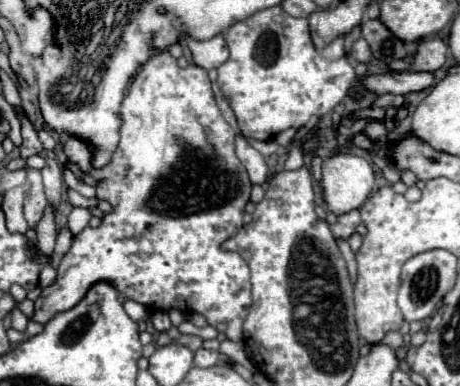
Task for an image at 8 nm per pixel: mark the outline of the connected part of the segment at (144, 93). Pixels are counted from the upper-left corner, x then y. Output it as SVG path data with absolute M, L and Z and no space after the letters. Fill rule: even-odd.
M167 51L161 53L161 55L155 55L151 57L139 71L137 75L133 77L131 85L129 85L129 91L123 99L123 105L121 105L121 117L123 117L123 125L121 125L121 141L119 141L119 147L117 151L113 153L111 157L111 163L103 169L93 169L91 167L91 151L87 147L87 143L83 143L81 139L75 139L75 137L69 137L67 143L65 143L65 155L69 161L77 163L83 171L89 171L93 173L93 177L101 179L101 183L97 185L97 197L99 199L105 199L111 203L113 211L107 213L101 221L101 225L97 229L83 229L79 235L75 235L73 239L73 245L69 249L69 253L63 257L59 269L57 269L57 279L53 285L45 287L39 295L39 299L35 301L35 313L33 317L29 317L31 321L35 323L41 323L45 325L53 315L61 313L61 311L67 311L71 307L75 307L83 297L85 293L89 291L89 287L97 281L109 281L121 297L129 297L129 299L135 299L137 303L149 307L149 309L161 309L161 311L169 311L169 309L179 309L183 313L201 313L207 323L211 327L215 327L217 331L223 331L227 335L227 339L231 341L241 341L243 339L243 321L247 317L247 311L251 307L251 283L249 283L249 265L247 261L243 261L243 257L239 257L239 253L233 253L233 251L225 251L221 249L223 243L233 237L241 227L243 227L243 213L245 213L245 205L249 203L249 195L251 195L251 181L247 177L247 169L243 169L243 163L235 157L235 131L227 125L227 121L223 119L221 111L217 109L217 103L215 103L215 97L213 97L213 91L211 91L211 81L207 77L207 71L201 69L201 67L195 67L195 65L189 65L187 69L181 69L177 65L177 59L173 55L169 55ZM181 163L185 163L185 175L173 175L175 169L181 167Z

